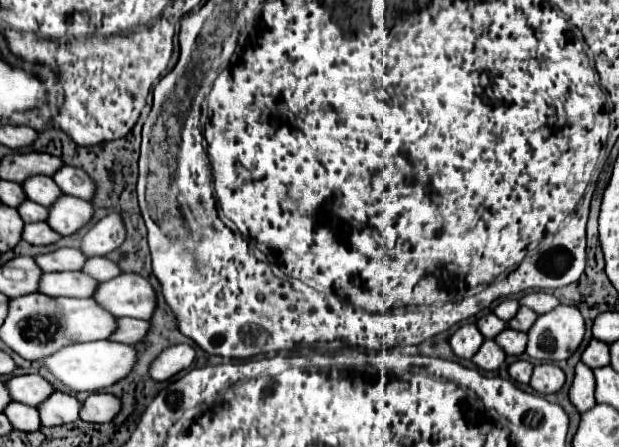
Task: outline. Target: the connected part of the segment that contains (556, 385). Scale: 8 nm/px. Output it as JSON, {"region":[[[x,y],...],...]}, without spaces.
{"region":[[[539,364],[533,370],[531,388],[539,394],[555,394],[563,388],[565,374],[557,364]]]}

